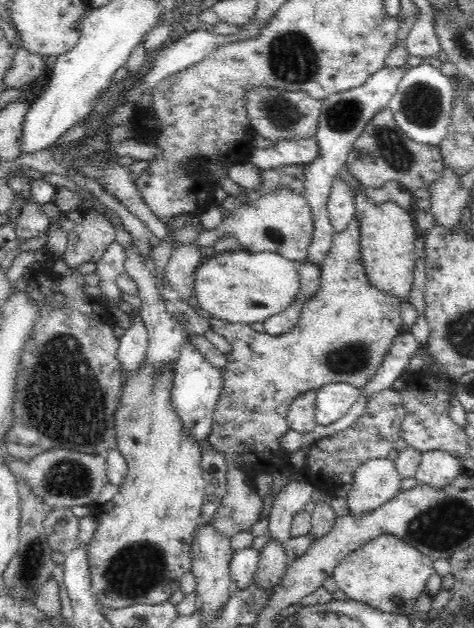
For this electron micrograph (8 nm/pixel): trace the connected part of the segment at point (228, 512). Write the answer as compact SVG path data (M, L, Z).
M353 214L345 230L336 232L332 237L331 248L320 266L319 288L304 304L297 326L289 332L284 332L283 335L271 336L266 332L254 331L247 324L231 324L229 321L204 316L189 307L185 301L174 300L171 297L165 300L167 313L181 324L183 332L197 336L208 329L213 330L231 345L230 352L225 353L227 364L224 369L217 368L223 377L223 390L219 392L212 429L207 438L209 449L223 454L227 466L225 496L216 514L208 520L225 538L231 539L241 532L251 533L253 524L260 521L263 500L254 491L249 475L263 472L265 464L261 460L275 458L277 464L281 464L279 460L290 460L291 452L287 452L281 446L280 440L290 430L287 415L293 400L300 394L316 391L335 382L345 382L358 389L363 387L363 384L372 378L377 368L381 366L393 339L403 331L399 315L401 299L373 287L364 273L360 255L360 227L356 214Z

